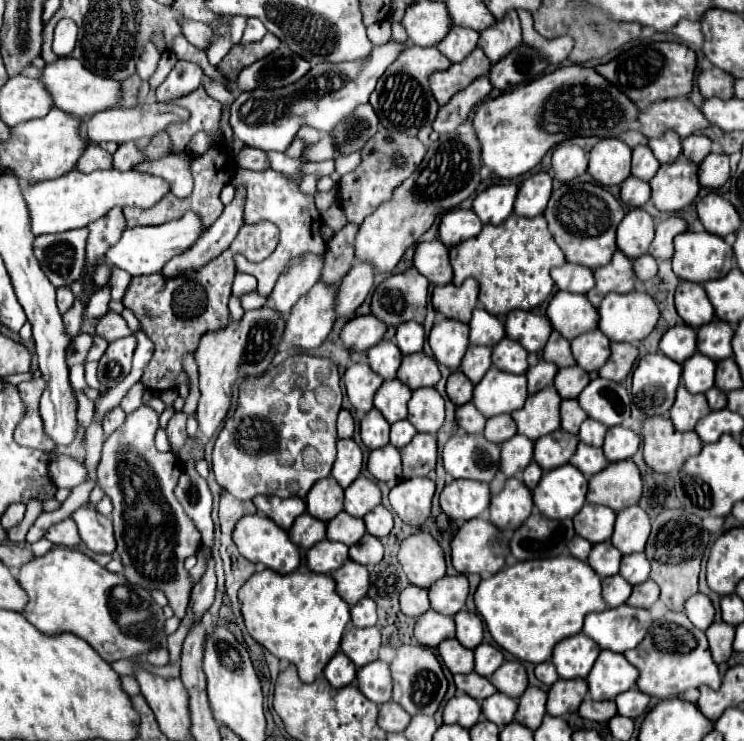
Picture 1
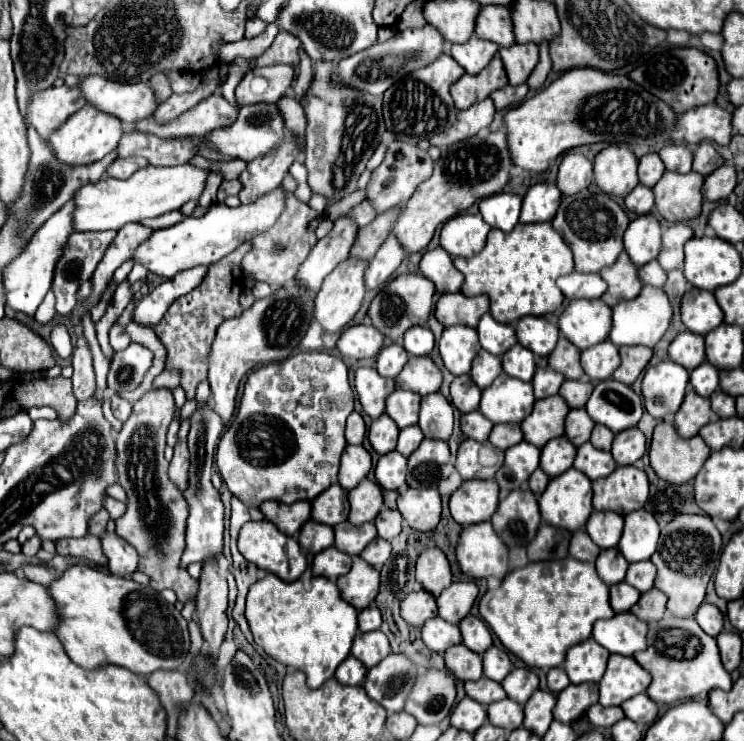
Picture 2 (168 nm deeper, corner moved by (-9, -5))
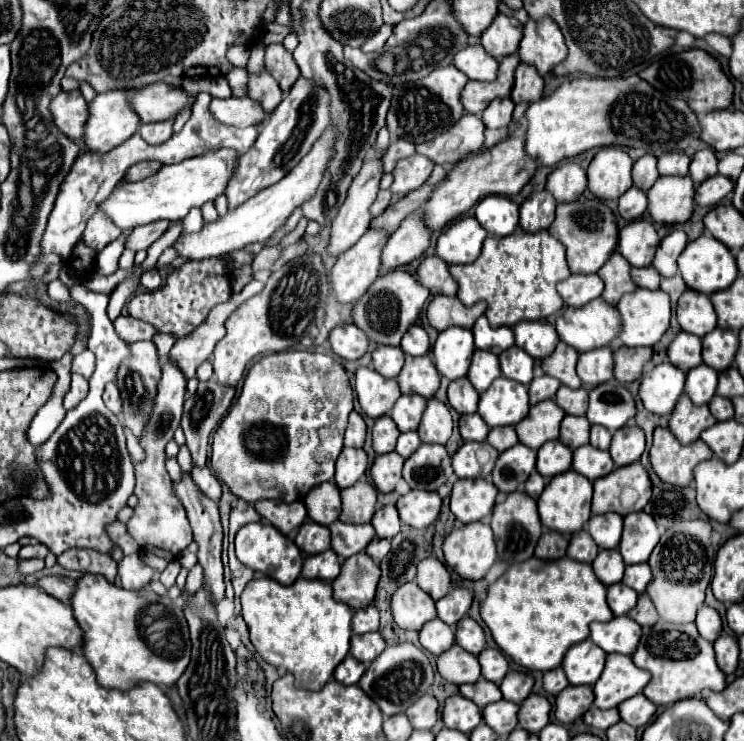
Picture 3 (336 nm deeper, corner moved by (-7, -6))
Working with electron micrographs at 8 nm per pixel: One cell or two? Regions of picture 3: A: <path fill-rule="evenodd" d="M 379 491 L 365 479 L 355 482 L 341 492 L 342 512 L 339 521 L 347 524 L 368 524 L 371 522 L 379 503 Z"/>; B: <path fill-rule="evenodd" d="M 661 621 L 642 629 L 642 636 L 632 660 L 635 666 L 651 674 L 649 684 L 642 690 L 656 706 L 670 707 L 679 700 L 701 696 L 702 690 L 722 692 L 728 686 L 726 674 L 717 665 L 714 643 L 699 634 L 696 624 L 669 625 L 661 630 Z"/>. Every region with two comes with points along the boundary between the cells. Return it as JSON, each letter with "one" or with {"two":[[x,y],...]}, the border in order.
{"A":"one","B":"one"}

